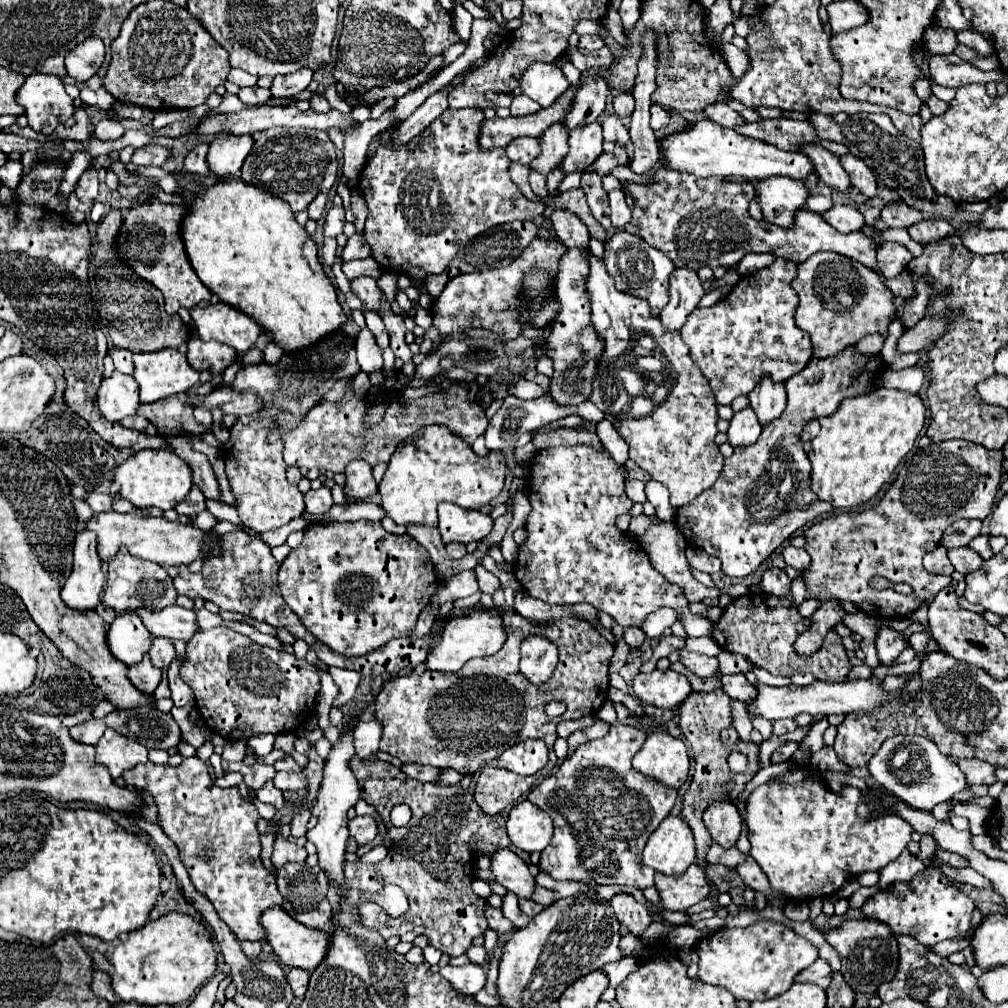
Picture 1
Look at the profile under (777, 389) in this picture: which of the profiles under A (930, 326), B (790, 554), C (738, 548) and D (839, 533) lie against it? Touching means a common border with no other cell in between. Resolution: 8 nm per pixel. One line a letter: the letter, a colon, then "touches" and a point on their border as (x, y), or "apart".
A: apart
B: apart
C: touches (784, 408)
D: apart

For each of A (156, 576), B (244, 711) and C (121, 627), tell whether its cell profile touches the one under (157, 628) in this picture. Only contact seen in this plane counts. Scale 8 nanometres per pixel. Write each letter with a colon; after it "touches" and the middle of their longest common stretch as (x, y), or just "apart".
A: touches (149, 607)
B: touches (192, 636)
C: touches (141, 620)

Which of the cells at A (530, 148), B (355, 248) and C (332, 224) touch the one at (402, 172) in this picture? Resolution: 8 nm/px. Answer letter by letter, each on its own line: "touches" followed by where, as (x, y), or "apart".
A: touches (507, 155)
B: touches (366, 243)
C: apart

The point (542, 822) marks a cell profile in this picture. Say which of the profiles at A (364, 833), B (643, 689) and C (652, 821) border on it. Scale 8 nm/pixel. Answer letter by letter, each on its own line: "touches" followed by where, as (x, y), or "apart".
A: apart
B: apart
C: touches (549, 816)

